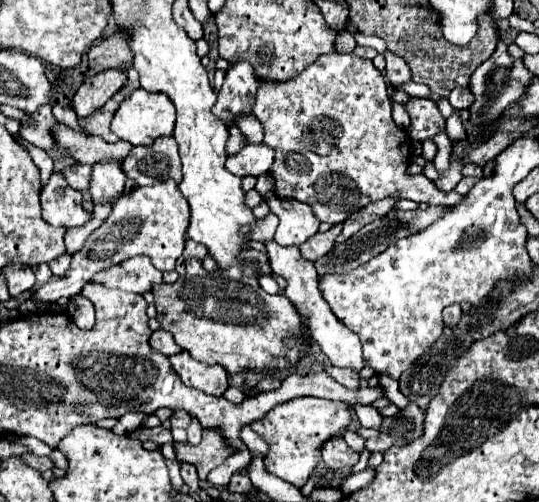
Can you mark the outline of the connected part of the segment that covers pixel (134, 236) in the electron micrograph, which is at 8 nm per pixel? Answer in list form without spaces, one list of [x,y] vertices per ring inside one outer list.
[[[175,180],[161,182],[157,186],[145,186],[137,188],[131,194],[125,194],[117,200],[113,208],[113,218],[117,220],[105,220],[85,242],[85,246],[75,252],[71,258],[71,268],[63,278],[53,278],[51,282],[43,284],[33,300],[25,300],[19,304],[21,314],[35,310],[35,300],[43,302],[57,302],[59,296],[71,298],[73,294],[81,292],[83,284],[91,280],[97,272],[107,270],[109,266],[115,266],[127,258],[133,256],[149,256],[151,264],[159,268],[161,272],[175,270],[175,260],[183,254],[185,248],[185,232],[189,228],[189,204],[185,196],[177,190]]]

